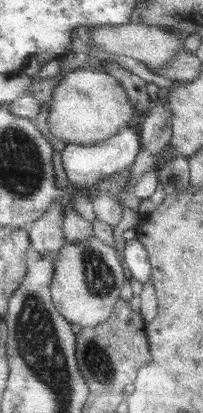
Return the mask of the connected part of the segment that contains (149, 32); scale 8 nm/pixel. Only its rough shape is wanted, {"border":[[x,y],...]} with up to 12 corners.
{"border":[[130,22],[88,28],[100,49],[157,74],[186,35]]}

